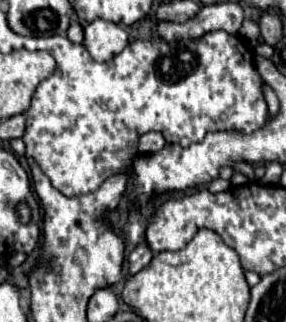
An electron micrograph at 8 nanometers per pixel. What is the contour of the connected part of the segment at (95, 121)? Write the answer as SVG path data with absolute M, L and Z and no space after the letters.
M216 30L216 32L204 34L204 36L196 38L196 40L176 40L176 42L162 42L160 38L154 38L150 42L136 40L136 42L130 42L112 60L108 60L108 62L96 62L82 44L74 44L66 36L38 38L38 50L46 50L46 52L50 52L54 56L56 70L54 70L54 74L48 80L44 80L36 88L32 106L24 114L26 116L26 132L24 132L22 138L24 138L24 144L26 144L26 156L34 156L34 160L38 162L38 166L42 168L42 172L50 178L52 186L58 192L62 192L64 196L72 198L72 196L80 196L80 194L88 194L88 192L98 190L100 184L106 178L110 178L112 174L118 174L118 172L126 170L132 164L134 156L136 156L138 138L144 132L150 132L150 130L162 132L162 136L166 138L166 142L174 142L174 144L180 144L180 146L188 146L192 142L202 142L208 132L216 132L216 130L232 130L232 132L240 132L240 134L252 134L252 132L256 132L258 128L262 128L268 122L268 106L266 106L264 92L262 92L264 82L262 82L262 78L260 78L260 74L256 72L256 66L254 66L254 52L252 50L246 50L246 48L248 46L238 36L228 34L224 30Z

